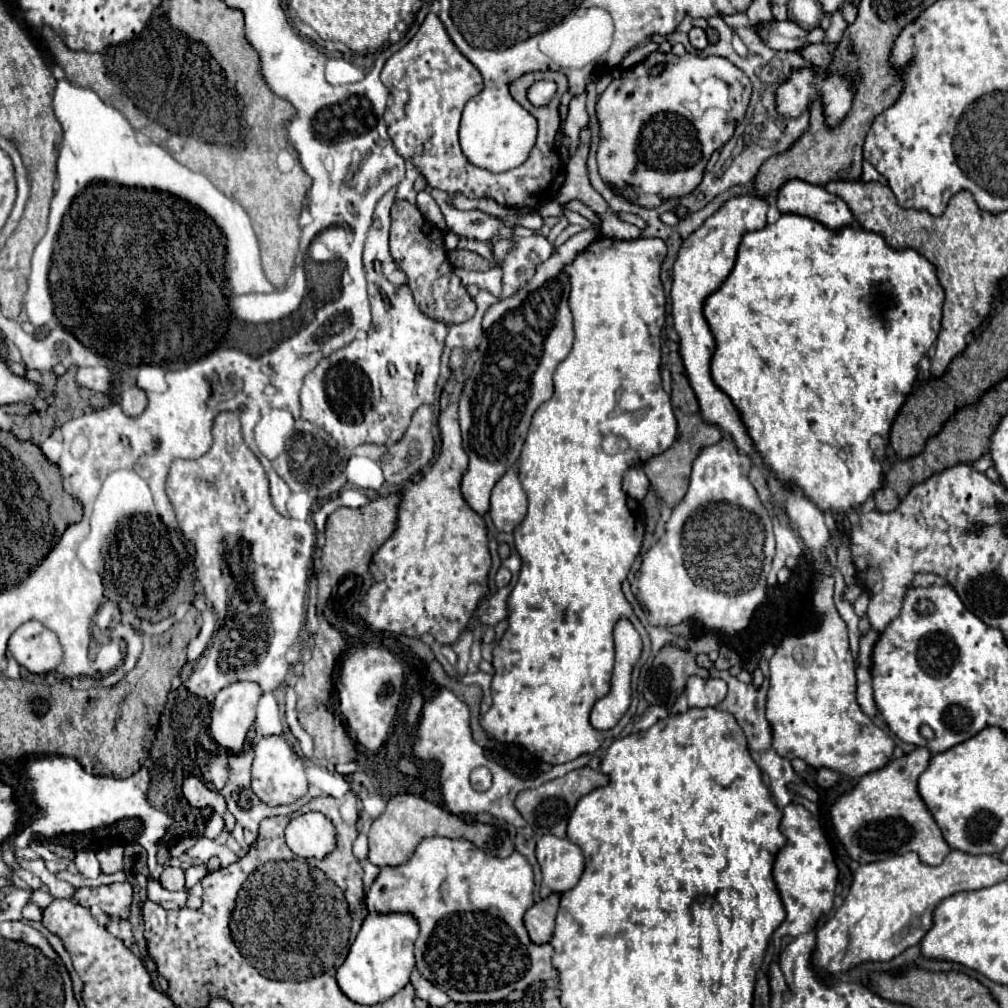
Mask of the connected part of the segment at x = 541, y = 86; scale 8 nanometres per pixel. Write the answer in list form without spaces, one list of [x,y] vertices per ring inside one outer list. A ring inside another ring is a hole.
[[[539,81],[537,85],[533,85],[533,87],[527,91],[527,97],[529,97],[529,101],[531,101],[533,105],[537,105],[537,107],[543,107],[543,105],[547,105],[547,103],[551,101],[551,97],[545,95],[545,81]]]

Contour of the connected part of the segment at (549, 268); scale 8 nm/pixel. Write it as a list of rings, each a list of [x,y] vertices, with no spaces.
[[[585,229],[571,239],[567,239],[563,245],[553,249],[553,255],[537,267],[535,277],[523,285],[515,295],[507,299],[499,299],[495,305],[491,305],[483,317],[483,337],[481,345],[477,347],[479,357],[471,365],[467,381],[463,385],[461,397],[459,397],[459,425],[463,433],[463,449],[469,455],[469,467],[467,473],[461,479],[461,493],[469,507],[477,511],[479,515],[489,511],[489,497],[503,473],[507,473],[509,467],[513,467],[519,459],[523,441],[527,437],[527,429],[531,423],[531,417],[535,409],[549,401],[553,395],[553,371],[567,357],[573,345],[573,325],[571,325],[571,311],[569,311],[569,293],[571,283],[567,277],[565,267],[575,261],[575,257],[591,245],[591,241],[597,239],[595,229]]]

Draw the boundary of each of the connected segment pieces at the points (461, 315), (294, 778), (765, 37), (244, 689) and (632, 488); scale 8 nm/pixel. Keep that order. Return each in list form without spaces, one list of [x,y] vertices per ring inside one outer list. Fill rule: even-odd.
[[[395,201],[391,207],[391,255],[397,265],[407,275],[407,285],[413,291],[415,303],[419,309],[435,321],[443,321],[447,325],[463,323],[475,315],[475,302],[468,294],[454,268],[447,261],[447,253],[443,247],[443,233],[433,223],[425,221],[415,205],[409,201]],[[449,299],[459,299],[461,307],[457,311],[449,309]]]
[[[271,735],[271,737],[261,739],[255,745],[255,761],[251,767],[251,789],[269,807],[291,805],[307,793],[305,765],[301,761],[301,757],[287,745],[287,741],[283,737]]]
[[[765,21],[757,25],[757,33],[761,41],[777,51],[793,51],[803,49],[809,43],[821,43],[825,39],[825,29],[817,27],[805,33],[793,21]]]
[[[239,681],[233,685],[227,685],[221,689],[213,701],[213,711],[211,711],[211,725],[209,725],[209,737],[223,749],[231,753],[239,753],[243,749],[243,743],[247,739],[249,729],[255,723],[255,713],[257,713],[257,703],[261,697],[261,689],[257,683],[249,681]]]
[[[641,467],[627,469],[627,473],[623,477],[623,491],[627,495],[631,495],[633,499],[637,499],[637,501],[641,501],[647,495],[647,491],[649,491],[649,479],[643,473]]]

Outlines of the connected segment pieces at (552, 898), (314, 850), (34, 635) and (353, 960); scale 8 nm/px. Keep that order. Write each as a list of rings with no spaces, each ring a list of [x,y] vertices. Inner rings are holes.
[[[551,893],[547,899],[535,903],[525,913],[525,927],[533,943],[549,943],[553,937],[553,923],[559,909],[559,893]]]
[[[307,811],[289,821],[285,839],[289,849],[303,859],[324,859],[336,848],[335,828],[333,824],[318,811]],[[329,841],[331,848],[326,848]]]
[[[39,621],[23,623],[9,639],[11,655],[31,673],[49,673],[61,663],[61,645],[53,631]]]
[[[369,913],[343,965],[337,969],[337,983],[341,991],[351,1001],[361,1005],[375,1005],[393,997],[409,983],[409,975],[415,967],[413,943],[417,935],[419,935],[419,925],[411,915]]]

